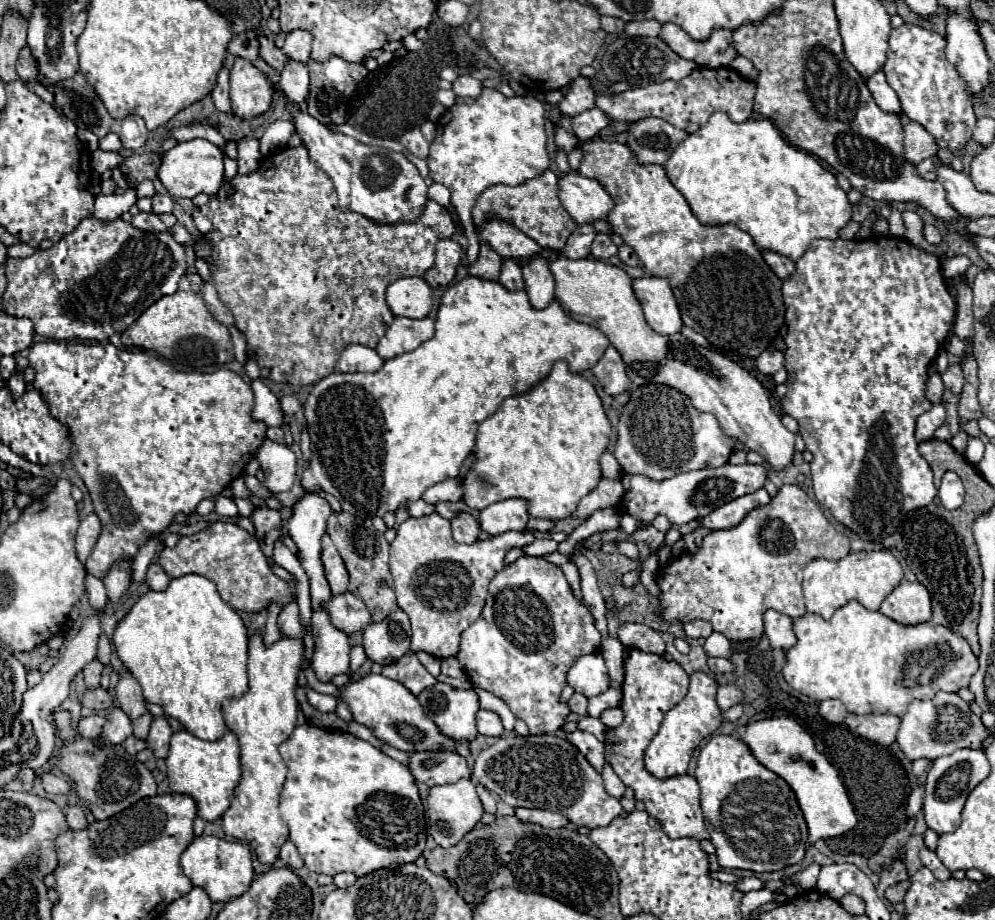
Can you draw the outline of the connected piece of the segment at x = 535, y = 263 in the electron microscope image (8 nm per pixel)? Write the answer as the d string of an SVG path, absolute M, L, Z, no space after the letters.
M545 248L539 258L531 260L529 264L523 266L525 290L527 290L531 306L537 310L547 308L555 298L555 294L553 294L555 292L555 280L549 272L549 266L547 266L547 260L553 256L555 256L553 250Z

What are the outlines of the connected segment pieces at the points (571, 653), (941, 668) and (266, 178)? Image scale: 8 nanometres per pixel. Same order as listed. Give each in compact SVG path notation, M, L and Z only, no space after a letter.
M521 556L491 580L481 618L461 634L461 650L457 660L463 664L463 670L473 686L501 698L511 708L515 718L525 720L531 734L549 734L563 730L571 714L569 704L559 700L561 690L567 686L565 670L569 670L581 654L595 654L599 650L601 634L595 628L595 618L589 608L575 600L561 568L545 558Z
M855 600L841 606L831 620L823 620L819 614L805 614L803 618L793 620L793 632L797 642L787 650L783 666L783 674L789 686L819 702L837 698L853 714L887 712L903 716L915 698L933 698L939 690L957 692L959 688L969 686L969 680L979 666L969 644L945 626L933 626L931 622L903 626L883 616L881 612L867 610Z
M297 146L297 148L283 148L271 156L265 156L259 164L259 168L247 176L237 174L231 180L233 186L233 194L229 194L225 200L219 200L217 196L211 198L207 204L201 206L201 212L211 220L211 224L217 228L215 234L207 234L207 238L213 242L213 254L207 260L211 274L213 274L213 284L217 288L219 298L231 308L233 316L235 316L235 324L239 328L239 332L245 336L247 340L247 354L251 354L257 364L263 368L269 368L269 380L273 382L289 382L293 386L309 386L309 384L317 384L321 378L329 376L331 372L335 372L337 366L337 358L341 356L341 350L345 350L345 346L349 344L363 344L369 348L375 348L381 334L385 334L387 326L393 322L393 312L387 306L385 300L385 290L391 282L395 282L397 278L405 278L405 276L423 276L435 260L435 244L441 238L451 238L451 234L457 230L453 218L449 216L449 212L443 212L443 208L437 202L427 202L423 208L423 214L415 220L415 222L395 222L395 224L379 224L373 222L369 218L365 218L363 214L357 212L345 212L337 206L337 190L331 182L331 178L309 158L309 152L305 150L305 146Z

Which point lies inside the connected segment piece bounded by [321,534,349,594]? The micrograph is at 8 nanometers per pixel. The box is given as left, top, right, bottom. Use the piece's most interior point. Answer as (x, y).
(335, 570)

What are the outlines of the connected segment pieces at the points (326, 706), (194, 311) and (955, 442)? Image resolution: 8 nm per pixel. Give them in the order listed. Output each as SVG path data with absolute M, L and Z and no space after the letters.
M307 688L307 698L309 698L309 704L321 712L335 712L335 706L337 706L337 700L333 696L327 696L327 694L319 694L311 688Z
M185 274L179 282L179 290L171 296L163 296L159 298L153 306L149 306L133 326L129 326L123 334L121 334L121 342L125 346L139 346L145 350L153 350L157 354L161 354L163 358L167 358L171 364L175 364L179 370L195 370L201 366L223 366L227 362L233 360L233 344L231 344L231 334L227 330L227 326L223 326L221 322L217 322L213 318L213 314L209 312L209 308L205 306L205 300L201 296L203 292L203 280L199 274Z
M959 430L955 436L953 436L953 440L951 440L951 446L955 448L955 452L957 454L965 454L965 448L967 448L967 440L969 440L969 436L967 436L967 432L965 430Z

